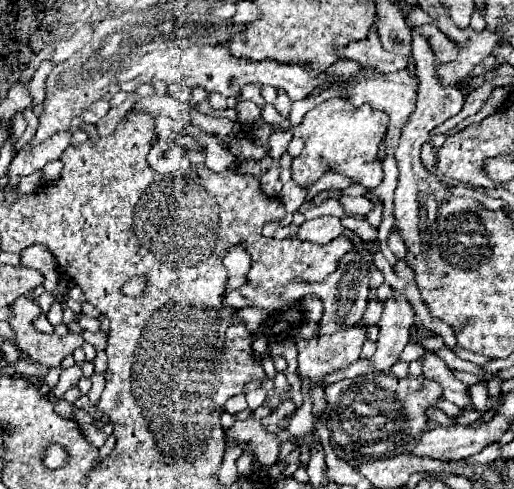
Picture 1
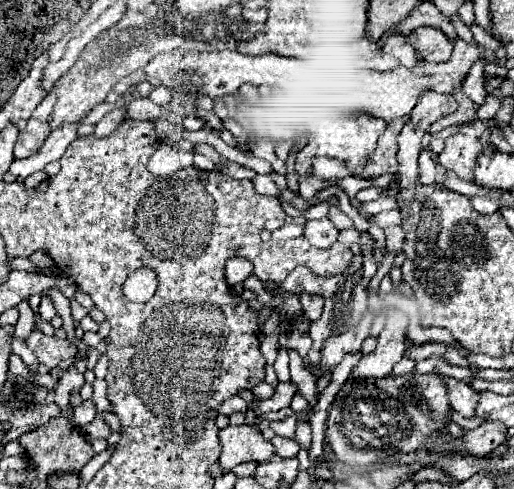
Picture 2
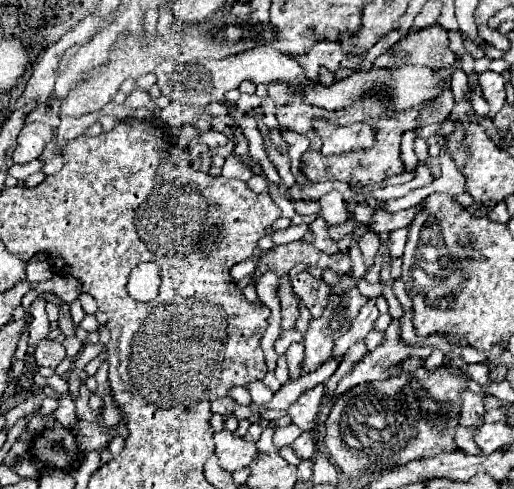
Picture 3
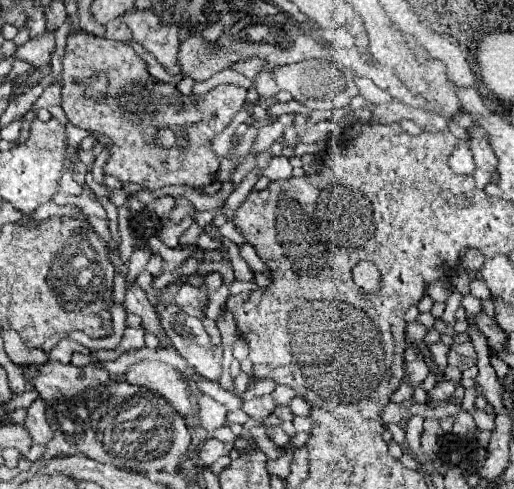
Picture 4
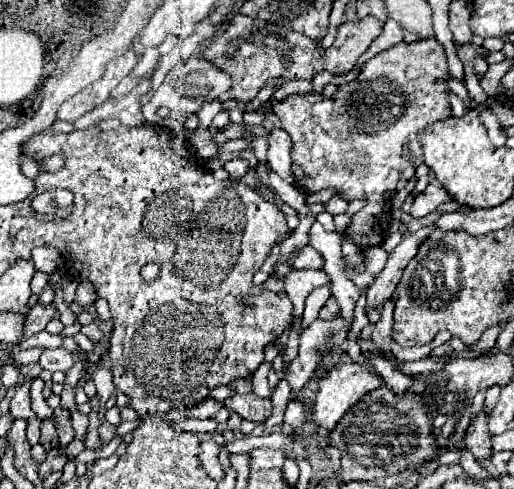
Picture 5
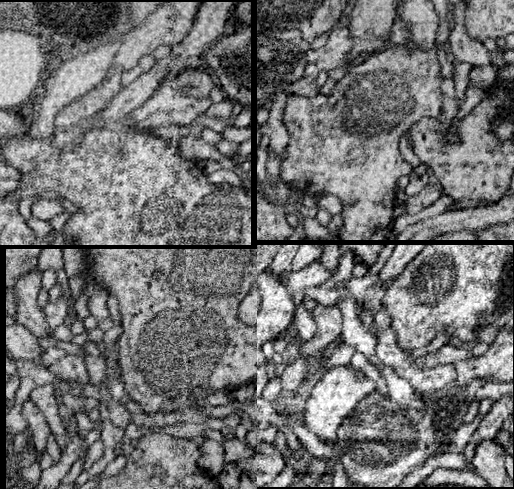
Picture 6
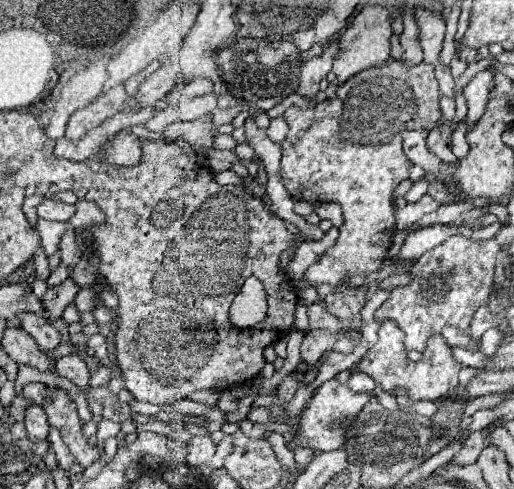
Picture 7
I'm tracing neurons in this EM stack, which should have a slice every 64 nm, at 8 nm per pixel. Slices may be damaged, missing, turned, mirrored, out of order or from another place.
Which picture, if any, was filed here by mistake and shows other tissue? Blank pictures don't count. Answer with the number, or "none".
none

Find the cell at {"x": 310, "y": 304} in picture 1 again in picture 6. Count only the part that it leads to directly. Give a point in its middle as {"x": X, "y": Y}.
{"x": 330, "y": 322}

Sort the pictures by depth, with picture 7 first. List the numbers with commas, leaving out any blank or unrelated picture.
7, 6, 5, 4, 3, 2, 1

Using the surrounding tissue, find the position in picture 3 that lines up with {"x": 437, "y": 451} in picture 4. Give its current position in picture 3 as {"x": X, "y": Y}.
{"x": 76, "y": 451}

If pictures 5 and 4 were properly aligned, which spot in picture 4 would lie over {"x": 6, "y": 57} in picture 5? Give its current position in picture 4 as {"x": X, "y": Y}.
{"x": 507, "y": 57}

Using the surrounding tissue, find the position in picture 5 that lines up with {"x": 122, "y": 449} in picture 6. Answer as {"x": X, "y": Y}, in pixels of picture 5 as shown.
{"x": 116, "y": 445}

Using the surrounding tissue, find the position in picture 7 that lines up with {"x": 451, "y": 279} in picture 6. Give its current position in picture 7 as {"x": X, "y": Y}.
{"x": 452, "y": 281}

